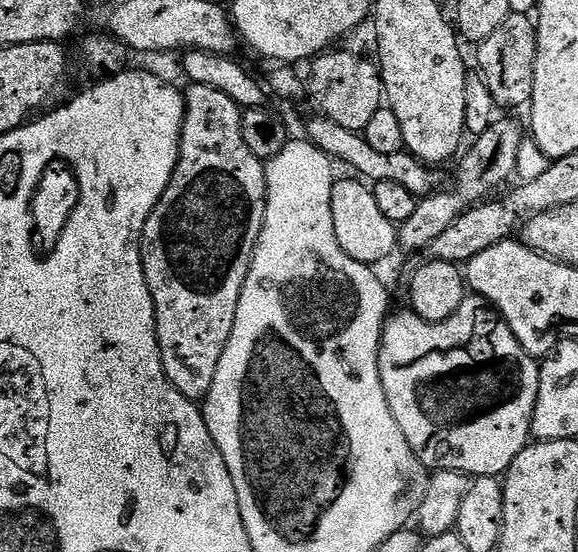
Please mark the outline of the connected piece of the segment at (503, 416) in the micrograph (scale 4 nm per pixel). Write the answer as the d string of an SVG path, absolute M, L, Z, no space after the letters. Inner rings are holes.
M466 296L459 311L455 311L455 315L451 315L451 319L443 319L442 321L425 321L418 313L412 311L395 313L386 320L385 327L381 331L381 346L377 356L379 375L383 383L383 391L387 395L387 403L391 407L391 415L395 415L395 423L399 423L399 431L403 431L407 443L413 449L413 454L429 471L450 469L467 473L473 479L479 477L500 478L508 473L513 460L525 450L525 446L531 441L532 419L536 414L536 401L539 399L539 383L541 382L541 367L538 358L532 357L521 346L519 339L515 339L511 327L505 320L499 319L497 310L483 297Z

